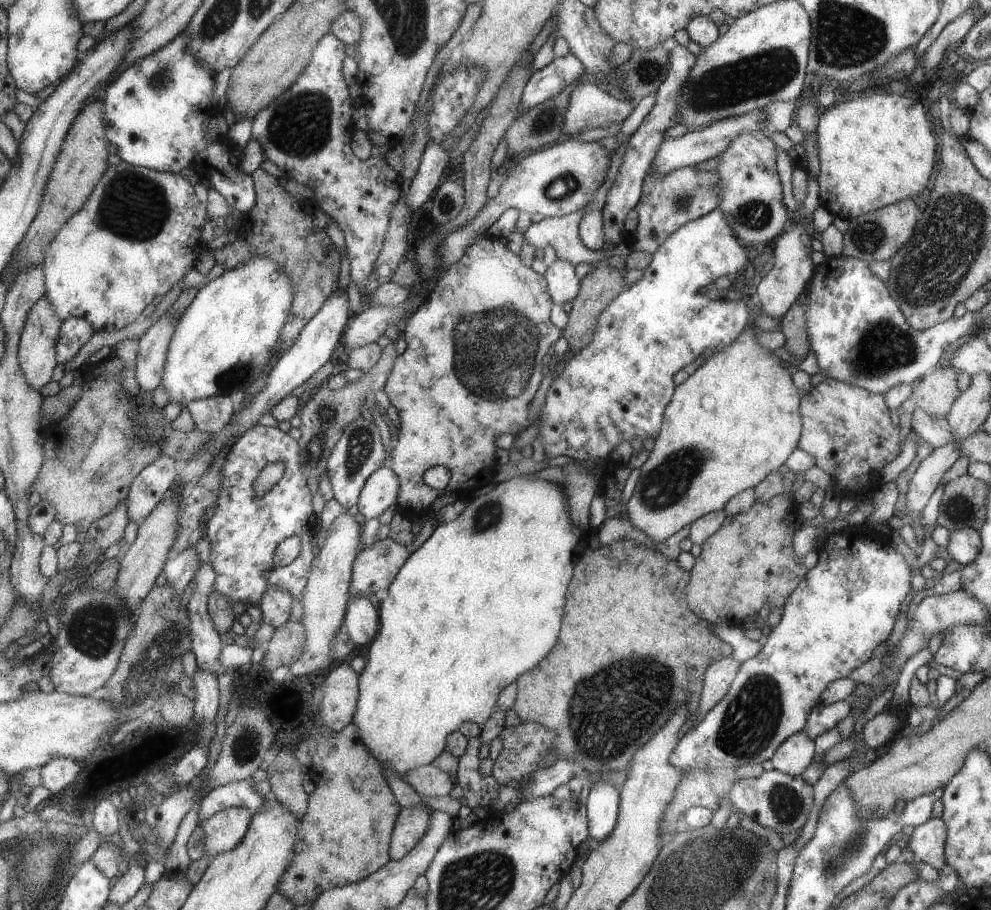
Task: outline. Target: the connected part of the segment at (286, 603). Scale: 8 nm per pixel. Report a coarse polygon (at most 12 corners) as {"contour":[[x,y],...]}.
{"contour":[[278,587],[262,594],[261,623],[287,621],[293,597]]}

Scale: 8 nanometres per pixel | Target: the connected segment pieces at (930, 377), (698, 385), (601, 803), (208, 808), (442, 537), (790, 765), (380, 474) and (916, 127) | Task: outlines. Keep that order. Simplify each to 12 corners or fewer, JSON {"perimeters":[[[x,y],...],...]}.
{"perimeters":[[[931,370],[912,386],[905,406],[945,418],[961,394],[956,374]],[[754,327],[674,386],[626,523],[654,544],[796,450]],[[606,782],[587,796],[590,837],[603,842],[618,816],[619,792]],[[240,779],[209,789],[198,822],[228,807],[254,814],[266,804]],[[515,476],[381,598],[349,722],[400,778],[555,646],[583,531]],[[803,730],[778,747],[773,769],[789,777],[811,763],[814,742]],[[384,465],[365,481],[357,513],[375,519],[395,505],[398,481]],[[875,90],[821,110],[821,207],[849,220],[925,188],[917,100]]]}

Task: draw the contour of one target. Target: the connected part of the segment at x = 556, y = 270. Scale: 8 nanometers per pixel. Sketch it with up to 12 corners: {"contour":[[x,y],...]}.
{"contour":[[553,260],[542,275],[550,300],[571,301],[579,291],[574,266]]}

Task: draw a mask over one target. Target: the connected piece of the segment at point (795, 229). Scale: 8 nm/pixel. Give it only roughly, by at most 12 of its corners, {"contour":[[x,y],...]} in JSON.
{"contour":[[793,221],[769,250],[756,290],[762,315],[781,319],[814,272],[809,235]]}

